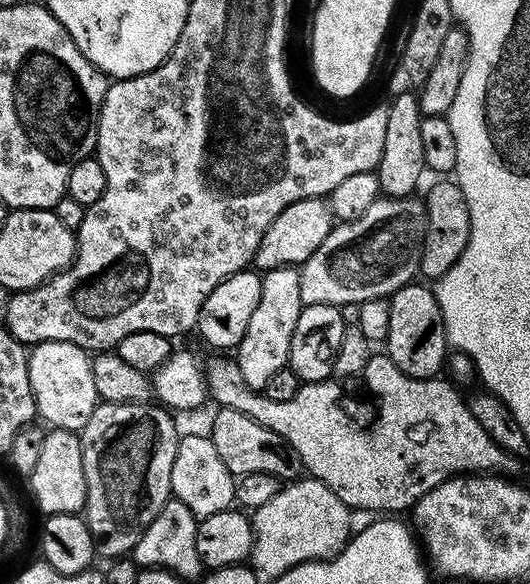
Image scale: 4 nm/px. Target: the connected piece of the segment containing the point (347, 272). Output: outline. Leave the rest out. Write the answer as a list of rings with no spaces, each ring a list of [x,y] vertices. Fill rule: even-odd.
[[[422,198],[375,199],[361,217],[332,226],[329,237],[321,241],[321,249],[301,264],[301,301],[304,305],[340,305],[390,297],[419,275],[426,228]]]

